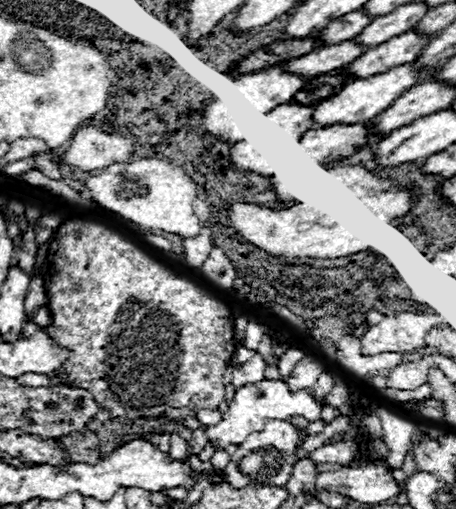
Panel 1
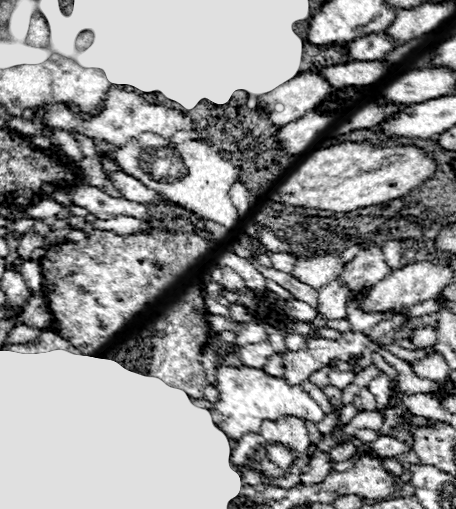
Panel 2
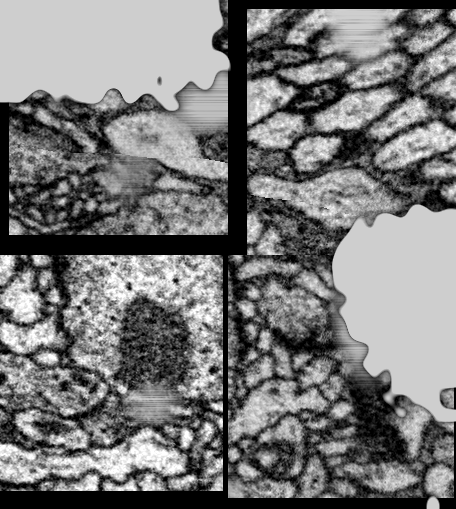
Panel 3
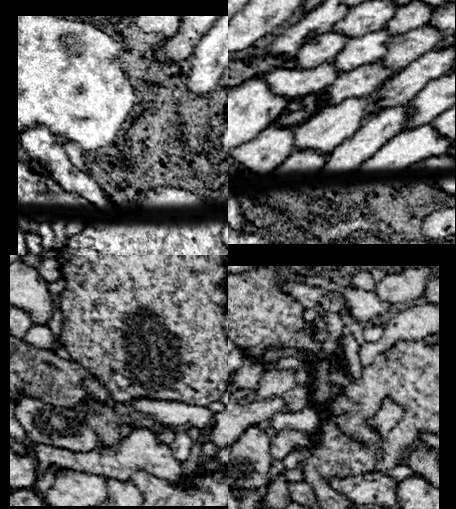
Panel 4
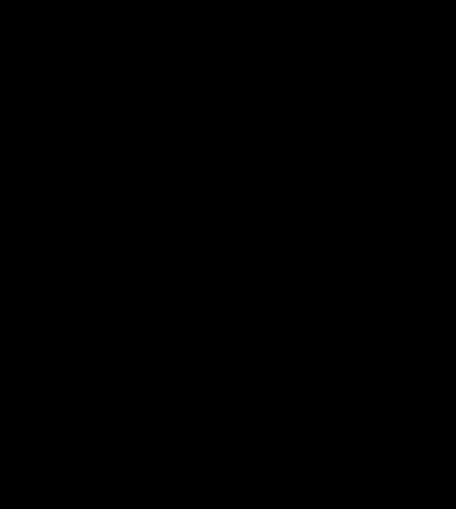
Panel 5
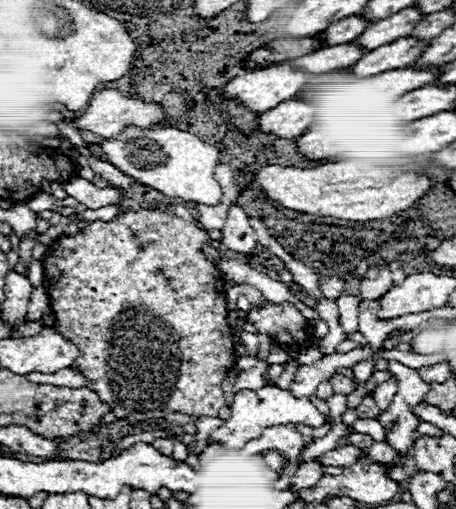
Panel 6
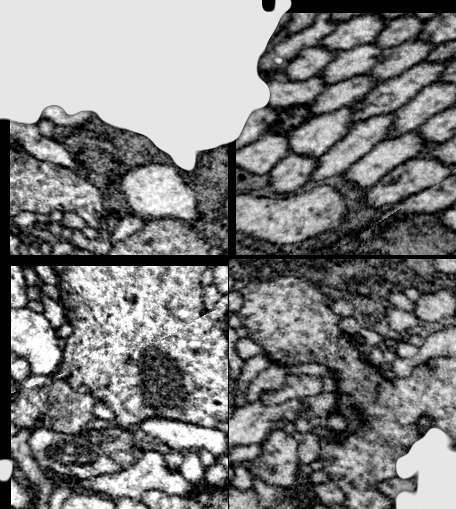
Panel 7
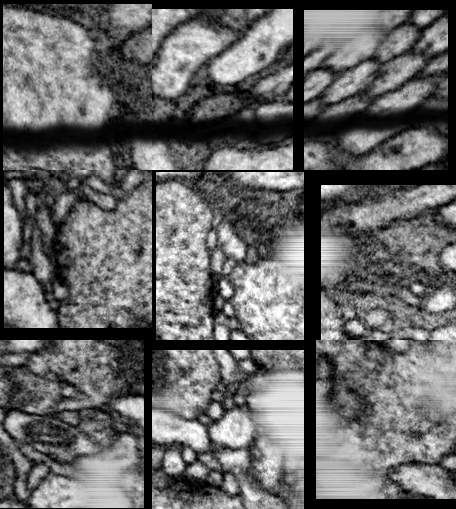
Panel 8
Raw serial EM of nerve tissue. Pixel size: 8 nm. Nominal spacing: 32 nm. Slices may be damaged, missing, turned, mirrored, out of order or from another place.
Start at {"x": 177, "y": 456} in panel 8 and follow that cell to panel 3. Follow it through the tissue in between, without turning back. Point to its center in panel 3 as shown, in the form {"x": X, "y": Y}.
{"x": 187, "y": 437}

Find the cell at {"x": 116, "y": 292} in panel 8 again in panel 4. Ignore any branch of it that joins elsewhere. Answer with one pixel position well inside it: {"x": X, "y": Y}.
{"x": 146, "y": 287}

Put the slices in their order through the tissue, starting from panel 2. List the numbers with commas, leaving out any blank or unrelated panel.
2, 6, 1, 3, 4, 7, 8

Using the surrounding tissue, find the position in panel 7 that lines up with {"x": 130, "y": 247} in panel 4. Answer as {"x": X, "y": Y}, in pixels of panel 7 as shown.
{"x": 117, "y": 281}

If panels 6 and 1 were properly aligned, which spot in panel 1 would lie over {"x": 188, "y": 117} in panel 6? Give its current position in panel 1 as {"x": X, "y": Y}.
{"x": 173, "y": 144}

